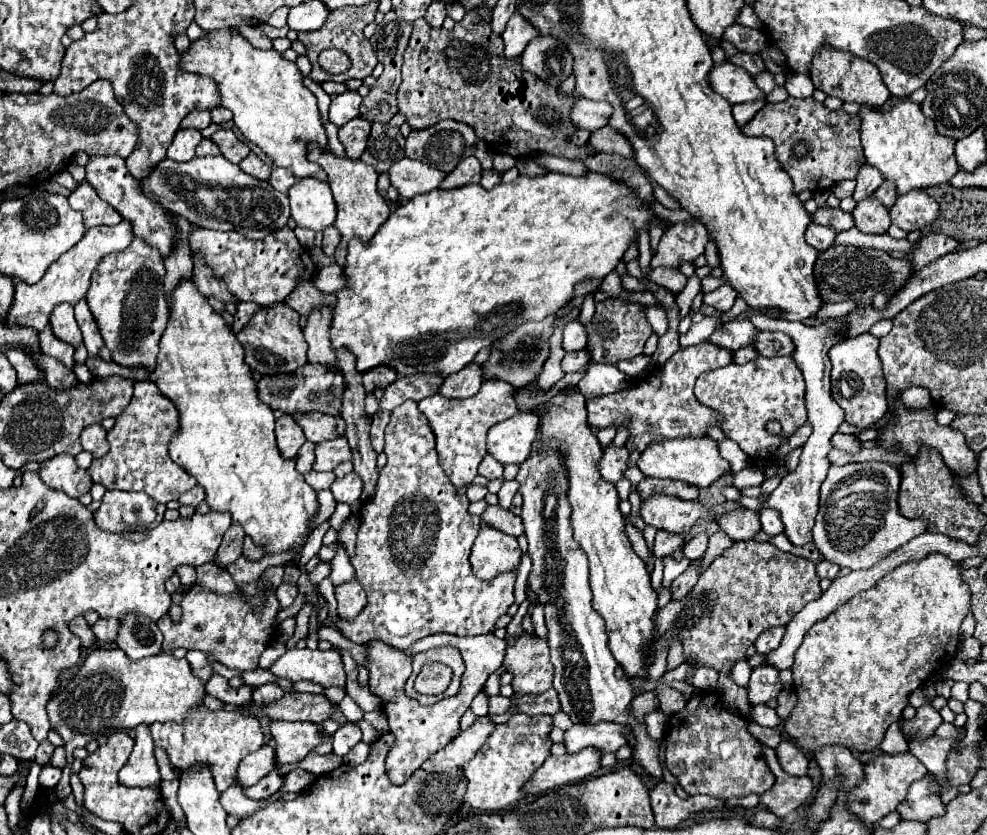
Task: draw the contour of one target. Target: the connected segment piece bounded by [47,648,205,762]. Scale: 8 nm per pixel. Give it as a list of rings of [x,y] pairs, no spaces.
[[[95,648],[79,664],[69,684],[51,696],[47,714],[51,730],[65,740],[67,758],[71,762],[75,748],[85,748],[87,742],[105,736],[105,732],[135,728],[143,722],[179,722],[195,704],[201,704],[203,696],[205,684],[193,676],[185,658],[177,660],[171,654],[157,654],[131,660],[119,648]]]

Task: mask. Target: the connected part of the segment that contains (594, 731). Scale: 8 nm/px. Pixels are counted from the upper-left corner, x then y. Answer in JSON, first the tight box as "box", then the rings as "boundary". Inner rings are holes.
{"box":[563,724,627,754],"boundary":[[[575,724],[565,732],[563,744],[567,754],[577,754],[589,746],[607,754],[625,746],[627,736],[619,724]]]}

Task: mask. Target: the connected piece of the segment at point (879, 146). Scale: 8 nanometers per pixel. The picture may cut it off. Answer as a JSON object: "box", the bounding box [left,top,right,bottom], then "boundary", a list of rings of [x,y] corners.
{"box":[859,98,959,194],"boundary":[[[901,98],[885,112],[879,112],[879,108],[869,104],[861,104],[859,118],[865,158],[883,172],[883,178],[895,182],[897,194],[947,182],[959,170],[955,160],[955,140],[937,134],[933,120],[927,118],[921,112],[921,106],[909,98]]]}

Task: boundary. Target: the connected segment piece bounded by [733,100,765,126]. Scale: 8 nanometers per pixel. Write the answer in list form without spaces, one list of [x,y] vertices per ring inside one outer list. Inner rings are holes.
[[[755,100],[755,102],[749,102],[749,104],[735,104],[733,106],[733,118],[735,118],[735,122],[739,126],[747,124],[755,116],[755,112],[759,112],[759,108],[763,106],[761,102],[765,102],[765,100]]]

